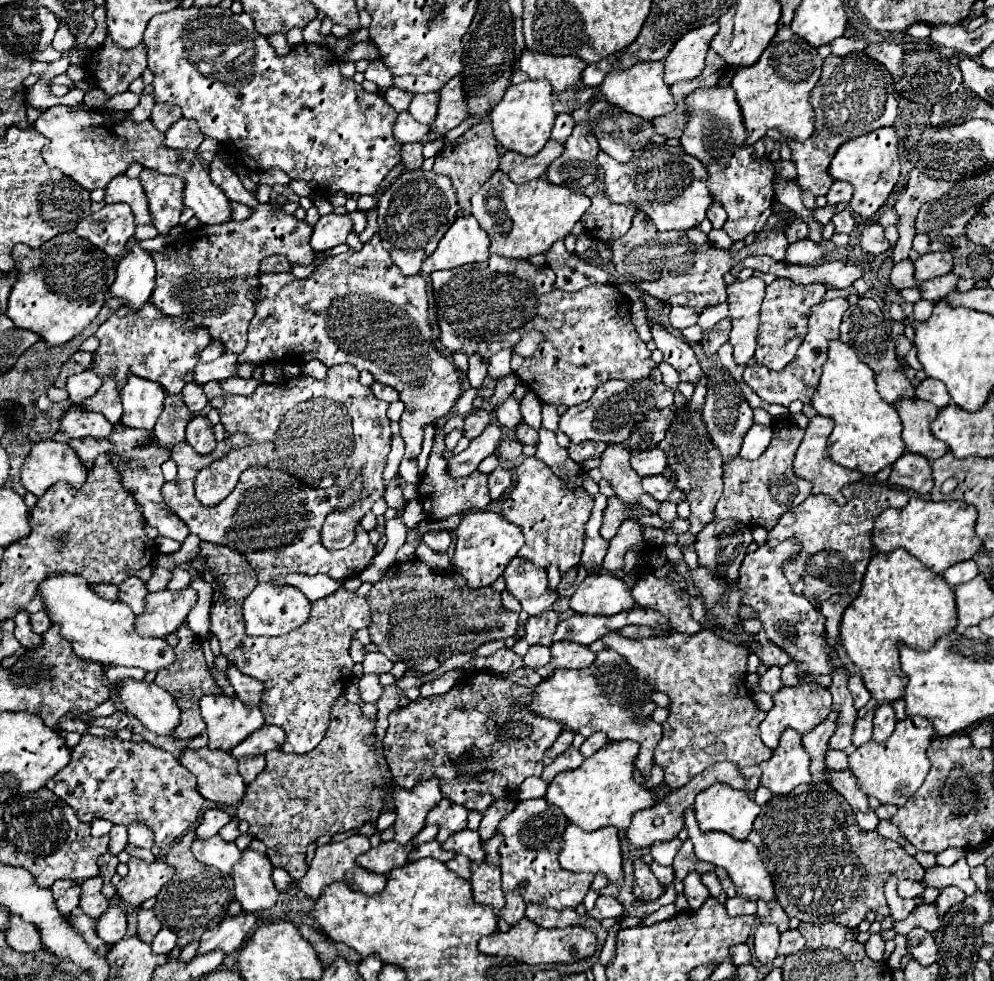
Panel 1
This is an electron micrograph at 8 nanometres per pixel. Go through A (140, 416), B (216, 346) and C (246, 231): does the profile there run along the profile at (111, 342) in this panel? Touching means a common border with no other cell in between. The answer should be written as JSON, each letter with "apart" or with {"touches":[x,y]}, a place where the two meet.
{"A":{"touches":[147,380]},"B":{"touches":[203,349]},"C":{"touches":[181,318]}}

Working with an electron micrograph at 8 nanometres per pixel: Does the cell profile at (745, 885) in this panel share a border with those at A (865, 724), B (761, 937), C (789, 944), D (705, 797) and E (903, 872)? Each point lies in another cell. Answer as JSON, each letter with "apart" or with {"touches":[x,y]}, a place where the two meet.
{"A":"apart","B":"apart","C":"apart","D":{"touches":[714,829]},"E":{"touches":[763,864]}}

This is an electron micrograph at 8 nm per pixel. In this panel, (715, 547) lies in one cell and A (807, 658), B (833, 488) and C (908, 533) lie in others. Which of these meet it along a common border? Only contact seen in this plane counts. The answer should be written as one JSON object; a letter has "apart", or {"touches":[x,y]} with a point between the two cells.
{"A":{"touches":[738,573]},"B":"apart","C":"apart"}

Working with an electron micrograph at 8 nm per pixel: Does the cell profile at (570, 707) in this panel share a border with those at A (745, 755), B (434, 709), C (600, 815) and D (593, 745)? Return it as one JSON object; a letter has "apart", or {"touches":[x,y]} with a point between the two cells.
{"A":{"touches":[630,667]},"B":{"touches":[542,714]},"C":{"touches":[636,752]},"D":{"touches":[601,732]}}

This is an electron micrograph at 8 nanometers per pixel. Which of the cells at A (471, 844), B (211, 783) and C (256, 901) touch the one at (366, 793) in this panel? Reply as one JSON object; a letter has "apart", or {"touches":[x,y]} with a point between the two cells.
{"A":"apart","B":{"touches":[244,796]},"C":{"touches":[269,859]}}

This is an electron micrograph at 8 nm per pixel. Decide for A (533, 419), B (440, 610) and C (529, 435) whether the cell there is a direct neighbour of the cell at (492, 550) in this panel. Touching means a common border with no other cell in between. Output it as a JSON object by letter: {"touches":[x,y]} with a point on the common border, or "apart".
{"A":"apart","B":{"touches":[467,583]},"C":"apart"}

